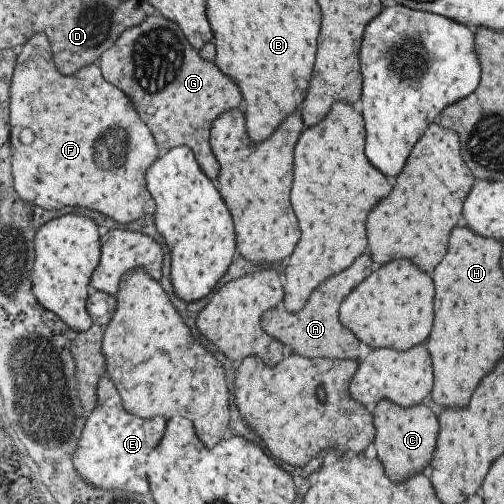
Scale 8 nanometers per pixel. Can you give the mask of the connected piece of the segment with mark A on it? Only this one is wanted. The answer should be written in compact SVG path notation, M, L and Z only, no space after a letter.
M365 250L361 256L357 256L353 260L353 264L347 270L343 270L343 272L327 278L327 280L323 280L309 294L307 302L303 304L303 308L297 314L273 314L277 310L270 308L261 316L260 325L263 332L267 336L277 338L283 344L289 344L295 354L301 354L301 356L307 356L307 358L315 358L315 356L317 358L321 358L321 356L325 356L325 358L355 358L357 356L355 348L357 348L359 342L357 342L357 338L347 328L343 328L339 324L337 308L339 308L343 296L357 282L361 282L369 274L369 264L371 264L371 258L369 258L369 254Z

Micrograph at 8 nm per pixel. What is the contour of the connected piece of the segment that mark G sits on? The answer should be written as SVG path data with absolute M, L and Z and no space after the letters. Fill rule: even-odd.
M159 14L149 16L141 24L121 32L121 36L115 40L113 46L99 55L96 63L103 80L115 86L117 90L125 92L125 96L129 96L141 122L153 135L158 149L171 150L176 146L186 146L194 154L195 160L199 168L205 172L205 176L209 176L209 178L217 176L217 162L211 154L208 141L209 128L211 128L215 116L219 116L221 112L225 112L229 108L235 108L241 102L241 96L239 96L237 86L229 78L225 78L211 62L205 62L197 56L197 52L183 38L177 24ZM173 38L181 46L181 62L179 62L179 56L175 54L177 46L173 42Z

